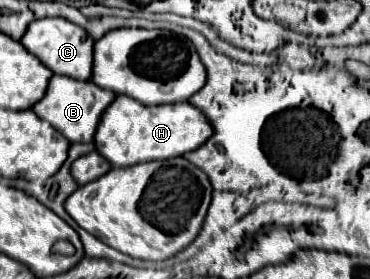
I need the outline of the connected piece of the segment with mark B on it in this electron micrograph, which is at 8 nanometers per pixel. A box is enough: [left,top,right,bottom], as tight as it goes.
[33,75,115,143]

